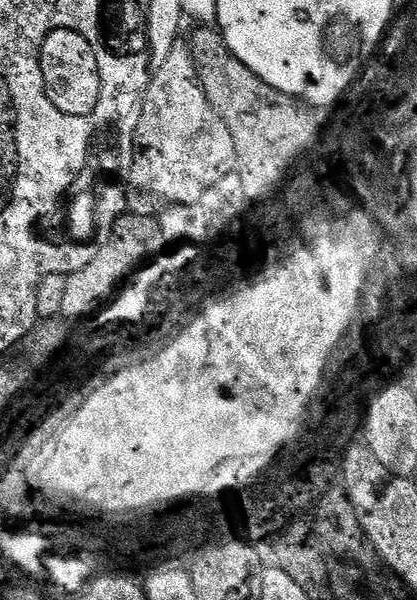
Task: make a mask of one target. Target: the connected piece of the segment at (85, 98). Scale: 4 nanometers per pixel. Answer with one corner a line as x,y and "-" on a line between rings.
58,29
45,38
41,45
41,72
44,74
44,81
47,89
48,99
58,108
60,113
72,116
93,116
98,110
104,88
102,82
101,60
97,54
95,44
76,30

